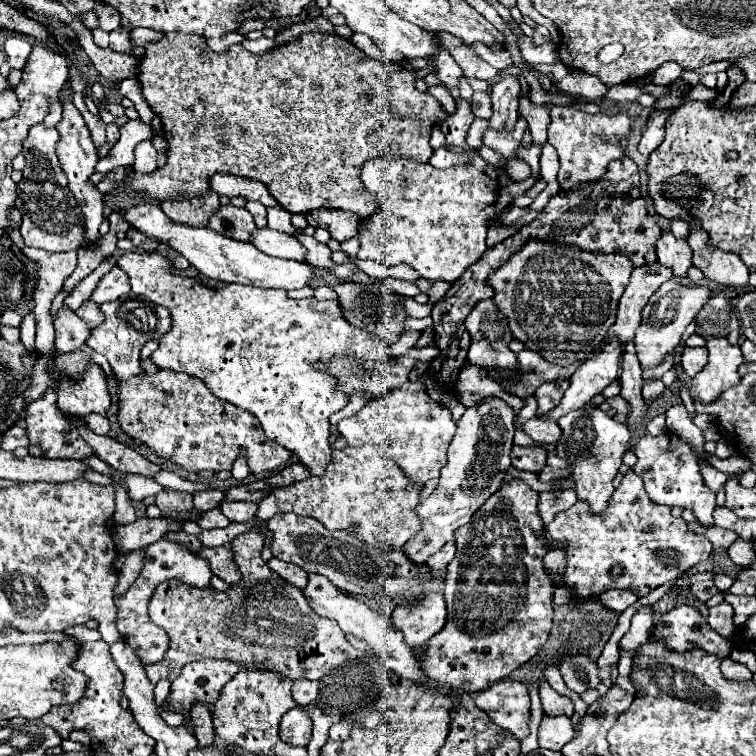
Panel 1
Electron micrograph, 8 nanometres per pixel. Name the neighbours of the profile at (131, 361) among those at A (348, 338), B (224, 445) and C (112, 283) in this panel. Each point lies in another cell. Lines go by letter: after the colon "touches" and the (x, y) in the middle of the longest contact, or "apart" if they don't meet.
A: touches (157, 304)
B: touches (129, 378)
C: touches (115, 299)

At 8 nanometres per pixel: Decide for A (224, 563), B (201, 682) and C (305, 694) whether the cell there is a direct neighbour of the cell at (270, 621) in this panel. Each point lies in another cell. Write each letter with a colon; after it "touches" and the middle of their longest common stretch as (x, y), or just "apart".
A: touches (236, 565)
B: touches (207, 659)
C: touches (307, 679)

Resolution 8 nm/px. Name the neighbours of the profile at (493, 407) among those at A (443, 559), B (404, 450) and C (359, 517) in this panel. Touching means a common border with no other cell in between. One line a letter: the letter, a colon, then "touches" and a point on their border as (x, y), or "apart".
A: touches (439, 549)
B: touches (447, 449)
C: touches (420, 525)

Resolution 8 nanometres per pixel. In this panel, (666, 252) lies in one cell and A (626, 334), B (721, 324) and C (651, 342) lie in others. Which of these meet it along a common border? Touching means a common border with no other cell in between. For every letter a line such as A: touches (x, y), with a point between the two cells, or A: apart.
A: touches (667, 266)
B: apart
C: touches (680, 278)

